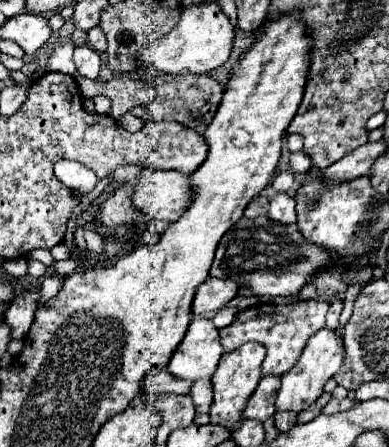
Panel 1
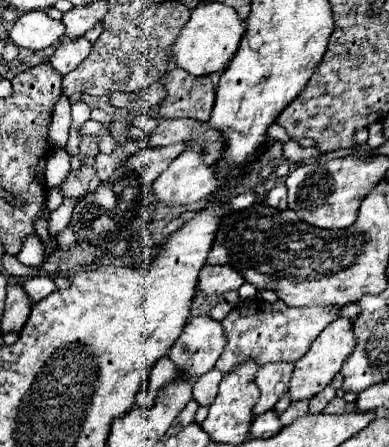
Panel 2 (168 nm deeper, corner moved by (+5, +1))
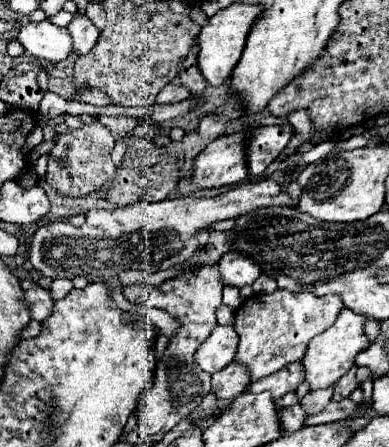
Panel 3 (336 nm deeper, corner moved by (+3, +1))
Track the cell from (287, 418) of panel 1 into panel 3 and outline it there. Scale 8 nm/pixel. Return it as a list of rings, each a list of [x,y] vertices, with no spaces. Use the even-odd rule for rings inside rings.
[[[326,388],[326,390],[316,390],[316,392],[308,392],[300,404],[302,404],[302,410],[306,412],[306,416],[314,416],[318,412],[322,412],[322,408],[326,408],[326,404],[330,402],[332,398],[332,388]]]

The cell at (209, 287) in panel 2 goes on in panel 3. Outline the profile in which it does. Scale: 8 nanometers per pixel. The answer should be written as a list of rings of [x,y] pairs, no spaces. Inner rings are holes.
[[[234,250],[220,258],[218,272],[222,276],[224,286],[236,286],[236,288],[252,284],[262,274],[258,264],[250,262],[250,258],[242,256],[240,252],[234,252]]]

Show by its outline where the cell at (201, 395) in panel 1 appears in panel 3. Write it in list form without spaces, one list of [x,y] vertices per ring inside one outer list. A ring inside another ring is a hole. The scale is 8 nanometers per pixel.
[[[232,362],[226,368],[222,368],[222,372],[212,374],[212,394],[218,400],[230,402],[234,400],[234,396],[238,396],[240,392],[246,390],[248,386],[248,372],[244,366]]]

